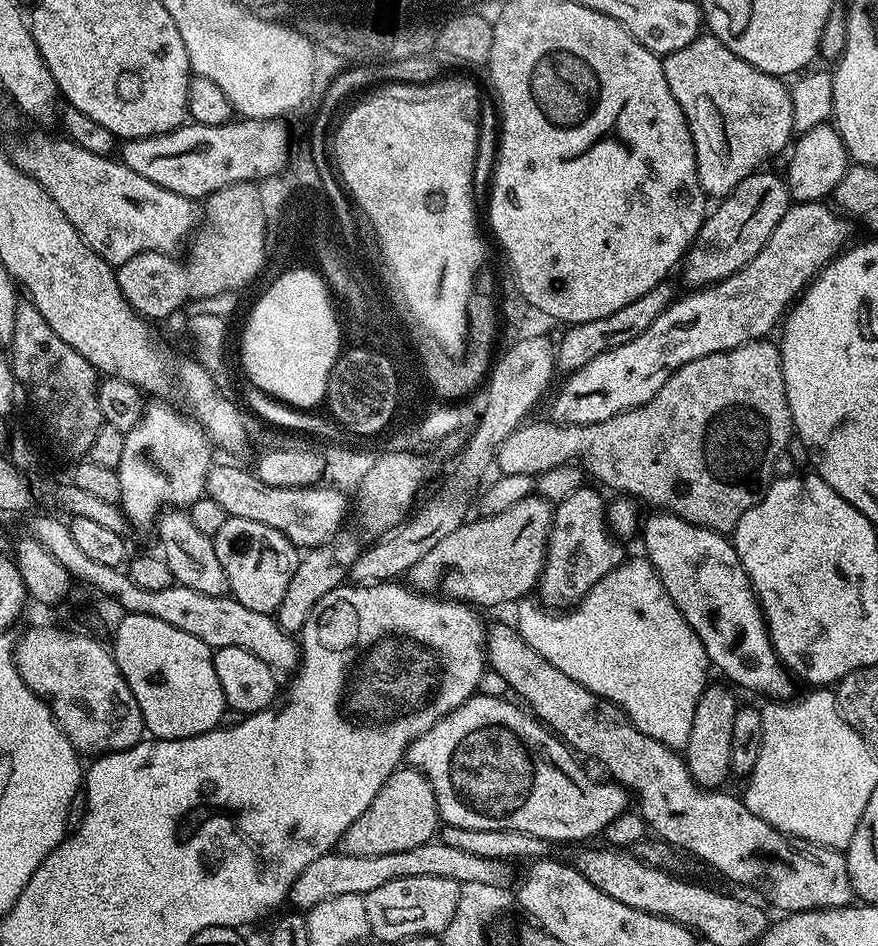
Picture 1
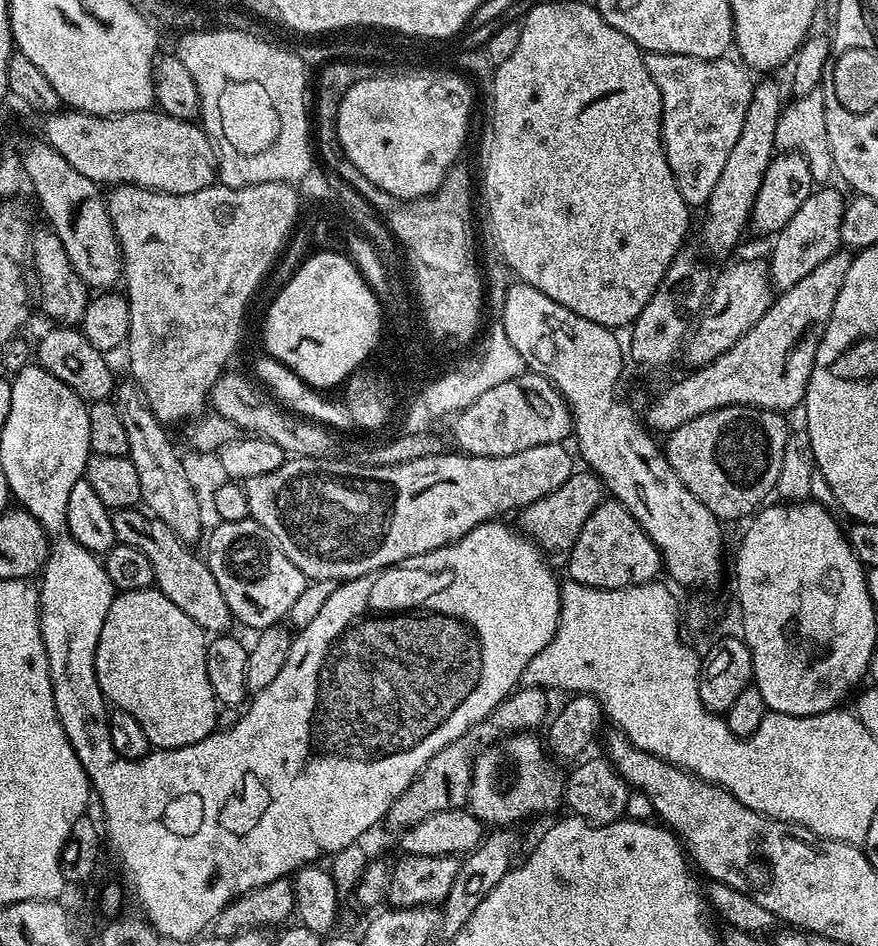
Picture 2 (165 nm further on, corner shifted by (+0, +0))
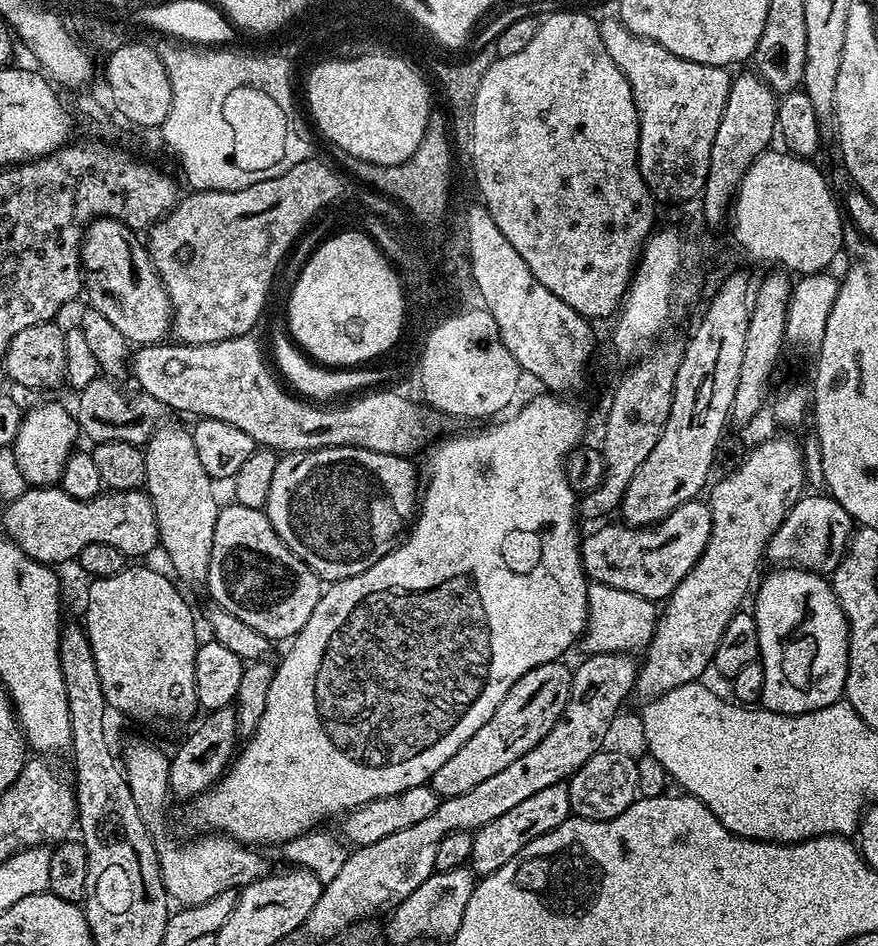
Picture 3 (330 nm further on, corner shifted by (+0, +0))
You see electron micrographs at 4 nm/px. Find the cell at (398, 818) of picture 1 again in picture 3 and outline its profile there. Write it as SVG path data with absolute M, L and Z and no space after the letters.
M551 660L545 664L539 664L534 670L522 674L514 686L498 702L494 714L458 750L458 754L453 754L434 770L430 786L436 791L437 797L447 798L466 794L466 790L474 790L478 782L486 782L493 774L498 774L498 770L506 770L510 762L518 762L526 750L538 746L546 734L560 721L560 716L566 710L566 702L570 698L572 689L573 669L567 668L560 660Z

